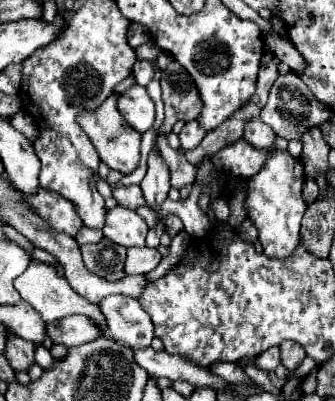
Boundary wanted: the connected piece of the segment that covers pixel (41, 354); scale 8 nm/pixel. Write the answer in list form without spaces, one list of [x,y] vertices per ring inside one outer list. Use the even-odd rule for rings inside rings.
[[[40,343],[40,345],[36,345],[36,363],[42,367],[42,369],[46,369],[46,367],[50,367],[52,363],[54,363],[54,359],[52,359],[52,355],[50,355],[50,351]]]

